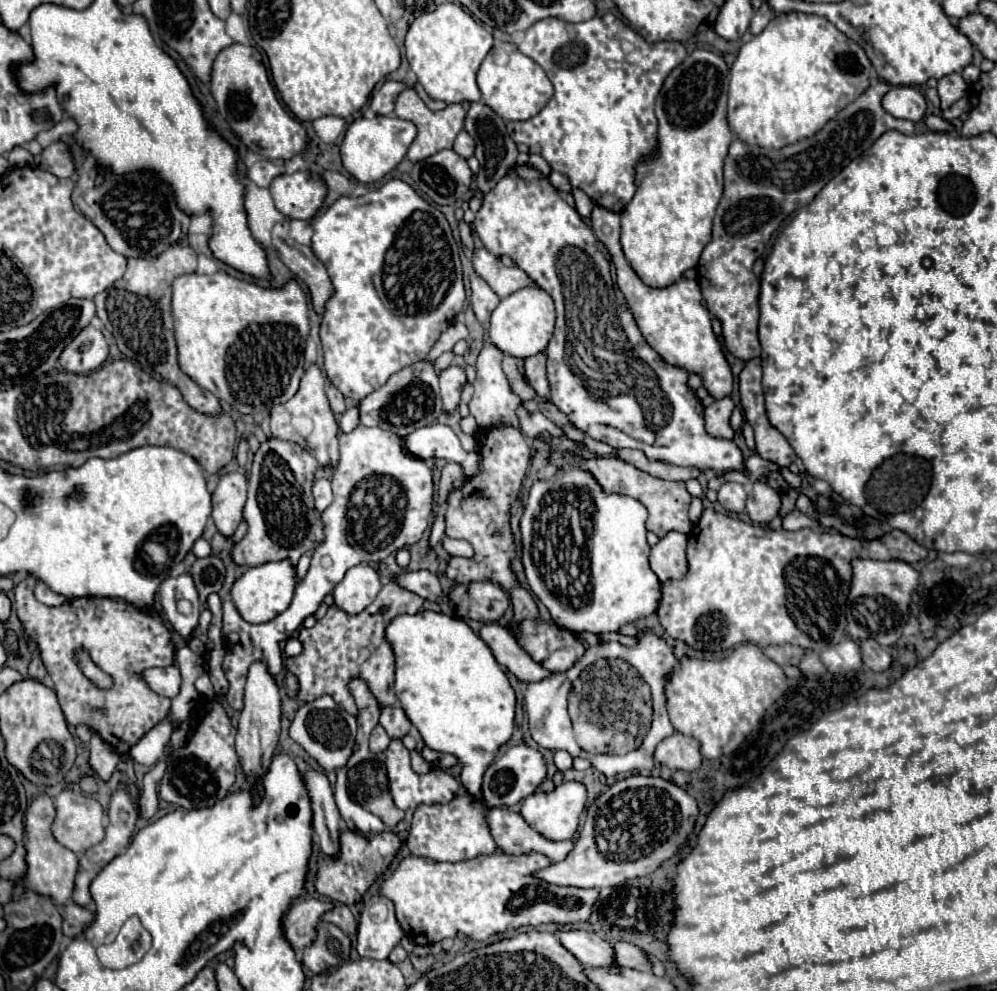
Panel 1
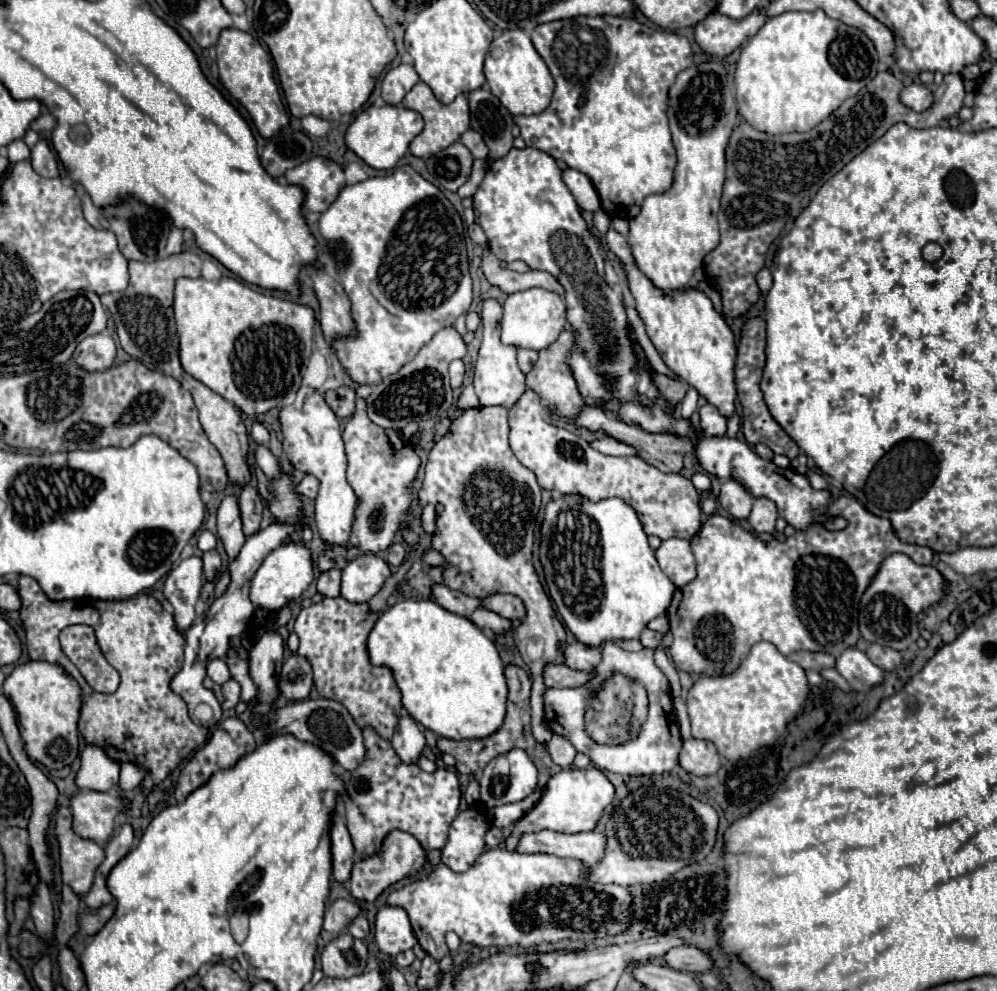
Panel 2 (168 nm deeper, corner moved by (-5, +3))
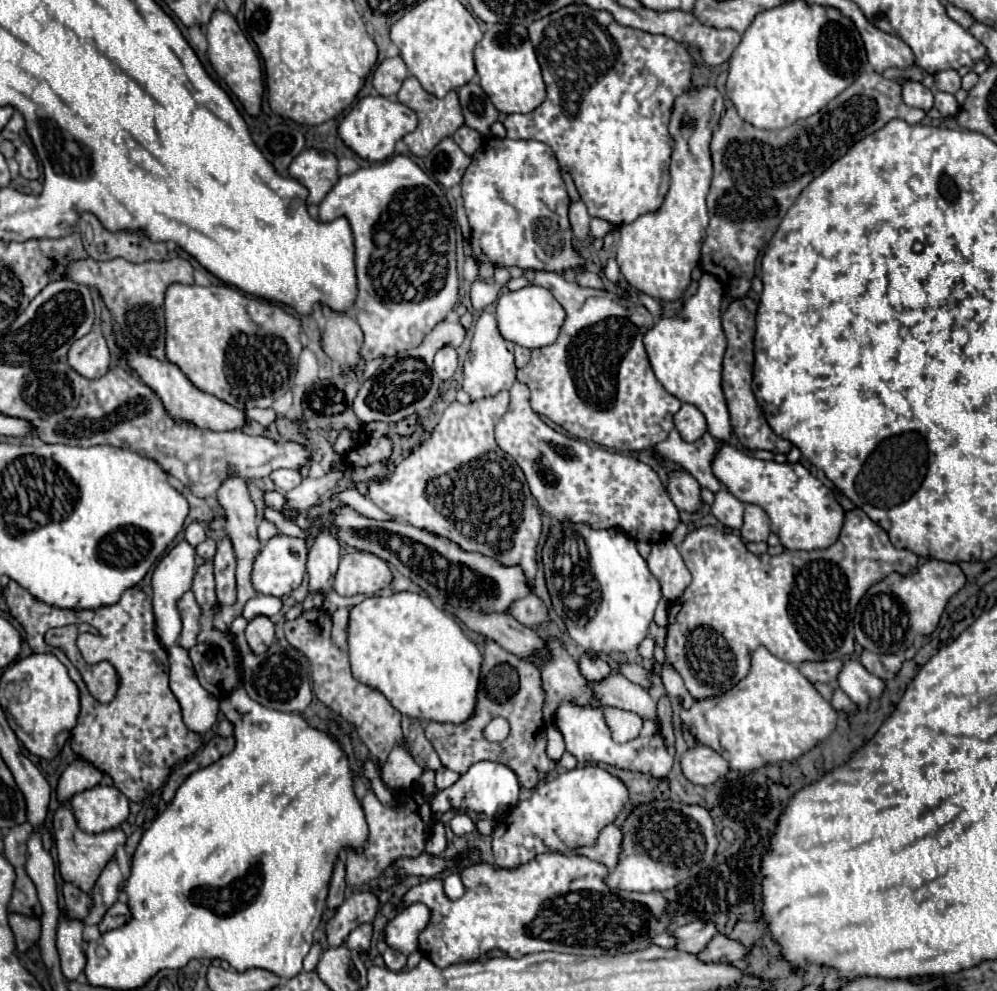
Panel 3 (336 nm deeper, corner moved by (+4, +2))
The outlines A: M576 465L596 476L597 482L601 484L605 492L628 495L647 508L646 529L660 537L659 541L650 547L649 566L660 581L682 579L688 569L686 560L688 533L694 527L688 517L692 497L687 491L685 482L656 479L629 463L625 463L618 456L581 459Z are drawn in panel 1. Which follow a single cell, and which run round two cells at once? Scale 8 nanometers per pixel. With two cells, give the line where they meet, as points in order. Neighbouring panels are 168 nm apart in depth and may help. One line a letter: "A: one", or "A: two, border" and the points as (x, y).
A: two, border (687, 534), (678, 530), (670, 530), (660, 538)

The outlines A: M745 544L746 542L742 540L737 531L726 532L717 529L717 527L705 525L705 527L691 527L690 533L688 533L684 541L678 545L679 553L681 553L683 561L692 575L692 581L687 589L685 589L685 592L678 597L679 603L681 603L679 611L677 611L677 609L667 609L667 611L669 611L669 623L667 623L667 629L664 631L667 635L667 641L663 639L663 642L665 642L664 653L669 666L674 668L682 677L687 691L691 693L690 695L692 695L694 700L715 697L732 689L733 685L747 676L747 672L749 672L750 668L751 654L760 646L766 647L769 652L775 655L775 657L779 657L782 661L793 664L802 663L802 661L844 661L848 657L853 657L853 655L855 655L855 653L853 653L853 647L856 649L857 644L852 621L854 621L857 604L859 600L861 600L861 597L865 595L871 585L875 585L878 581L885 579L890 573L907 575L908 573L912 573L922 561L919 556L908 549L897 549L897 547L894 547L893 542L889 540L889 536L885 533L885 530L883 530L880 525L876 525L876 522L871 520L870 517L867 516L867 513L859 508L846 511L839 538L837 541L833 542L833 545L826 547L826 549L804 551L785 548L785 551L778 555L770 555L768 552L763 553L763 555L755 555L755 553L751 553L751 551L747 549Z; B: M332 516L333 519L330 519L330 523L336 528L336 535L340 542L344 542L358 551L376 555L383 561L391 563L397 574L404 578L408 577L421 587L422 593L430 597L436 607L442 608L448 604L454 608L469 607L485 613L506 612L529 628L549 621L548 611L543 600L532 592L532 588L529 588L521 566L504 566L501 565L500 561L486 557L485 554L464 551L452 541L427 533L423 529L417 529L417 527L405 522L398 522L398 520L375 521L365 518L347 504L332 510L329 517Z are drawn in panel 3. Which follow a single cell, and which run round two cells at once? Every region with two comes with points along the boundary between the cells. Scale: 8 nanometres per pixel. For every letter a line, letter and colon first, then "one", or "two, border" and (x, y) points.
A: one
B: two, border (531, 592), (516, 598), (508, 606), (506, 612)

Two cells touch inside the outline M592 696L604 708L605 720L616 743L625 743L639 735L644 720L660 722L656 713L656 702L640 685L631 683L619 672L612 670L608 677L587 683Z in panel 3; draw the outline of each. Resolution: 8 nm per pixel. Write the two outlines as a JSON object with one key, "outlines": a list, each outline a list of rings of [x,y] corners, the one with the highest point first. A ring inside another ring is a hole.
{"outlines":[[[[615,670],[600,681],[589,681],[587,686],[602,707],[613,706],[636,713],[643,720],[660,722],[656,713],[656,702],[647,690],[631,683]]],[[[604,706],[605,720],[616,743],[625,743],[639,735],[643,719],[636,713],[613,706]]]]}

